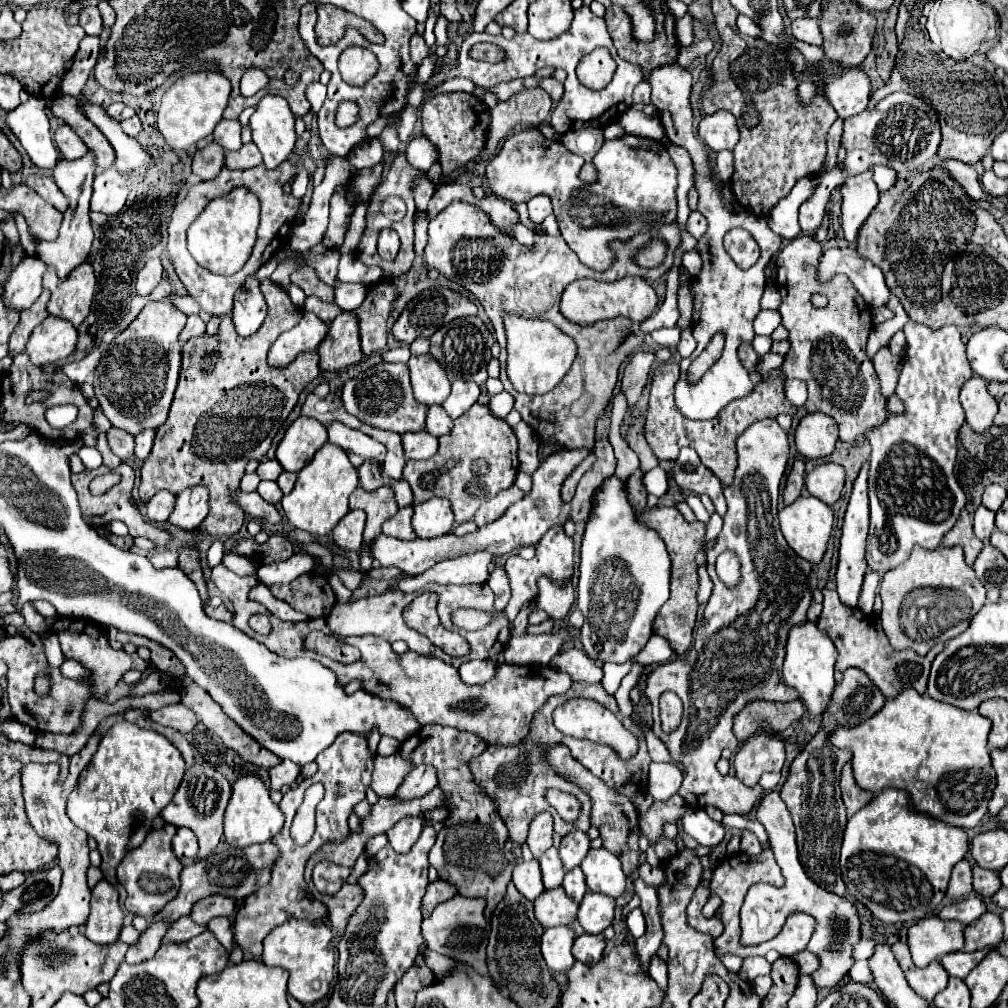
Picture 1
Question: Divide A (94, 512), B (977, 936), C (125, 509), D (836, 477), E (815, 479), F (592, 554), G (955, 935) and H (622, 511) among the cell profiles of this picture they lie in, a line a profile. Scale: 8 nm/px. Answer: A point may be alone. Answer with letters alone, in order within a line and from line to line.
A C
B
D E
F H
G

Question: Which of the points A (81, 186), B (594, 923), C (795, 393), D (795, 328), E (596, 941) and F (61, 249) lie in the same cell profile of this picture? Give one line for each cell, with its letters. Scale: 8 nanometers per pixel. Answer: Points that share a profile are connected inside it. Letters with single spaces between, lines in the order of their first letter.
A F
B
C
D
E

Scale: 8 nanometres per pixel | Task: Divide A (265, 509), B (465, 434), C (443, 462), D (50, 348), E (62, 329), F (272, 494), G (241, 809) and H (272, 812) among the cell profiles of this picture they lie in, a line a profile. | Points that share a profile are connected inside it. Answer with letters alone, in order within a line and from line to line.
A
B C
D E
F
G H

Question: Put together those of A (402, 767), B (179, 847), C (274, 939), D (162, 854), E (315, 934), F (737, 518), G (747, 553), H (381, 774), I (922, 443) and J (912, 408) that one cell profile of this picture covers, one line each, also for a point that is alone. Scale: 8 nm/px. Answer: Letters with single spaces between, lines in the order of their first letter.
A H
B
C E
D
F G
I J

